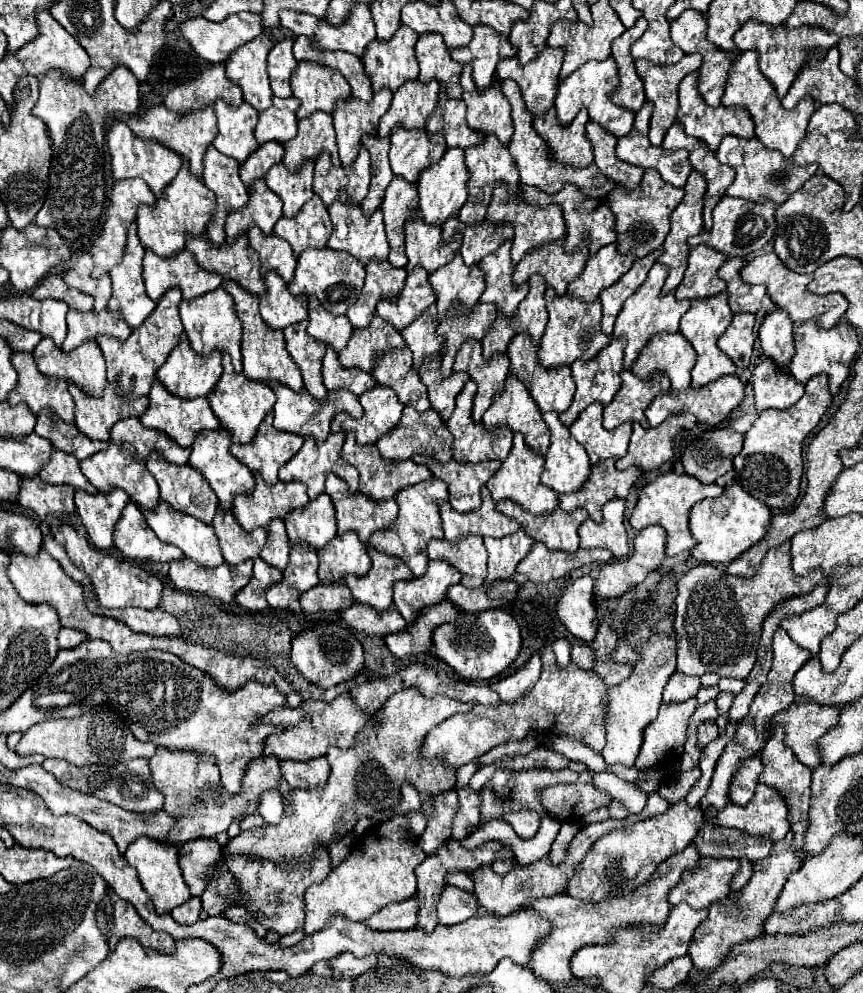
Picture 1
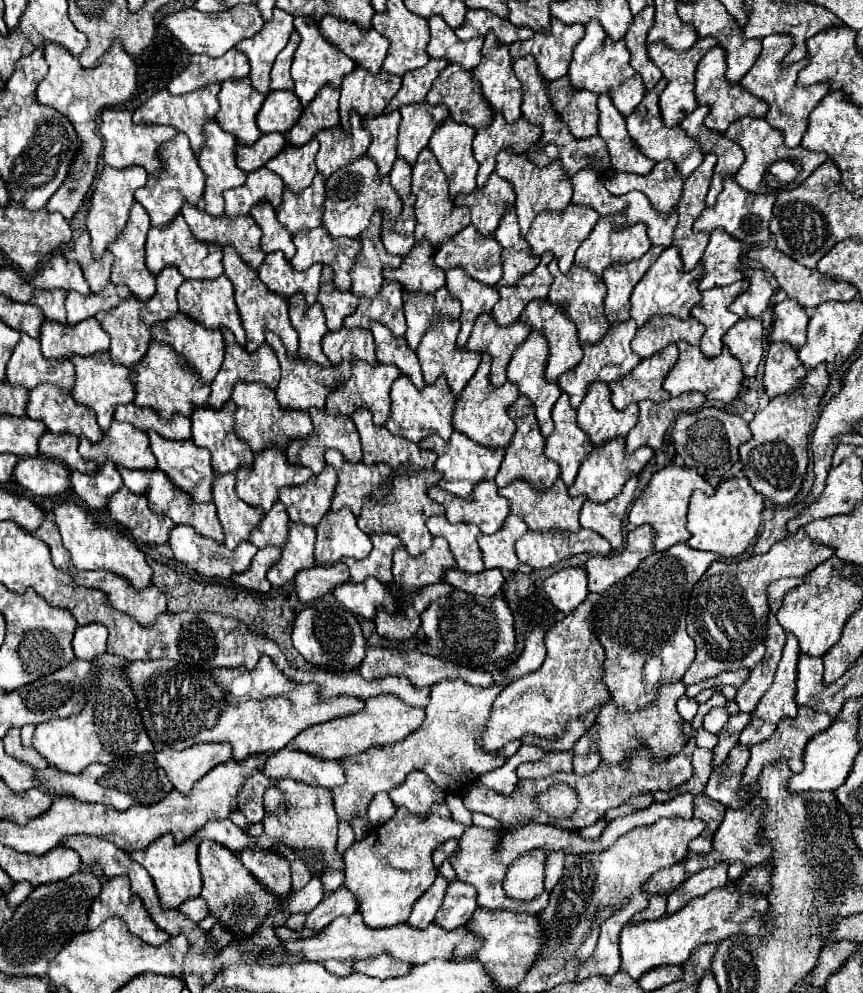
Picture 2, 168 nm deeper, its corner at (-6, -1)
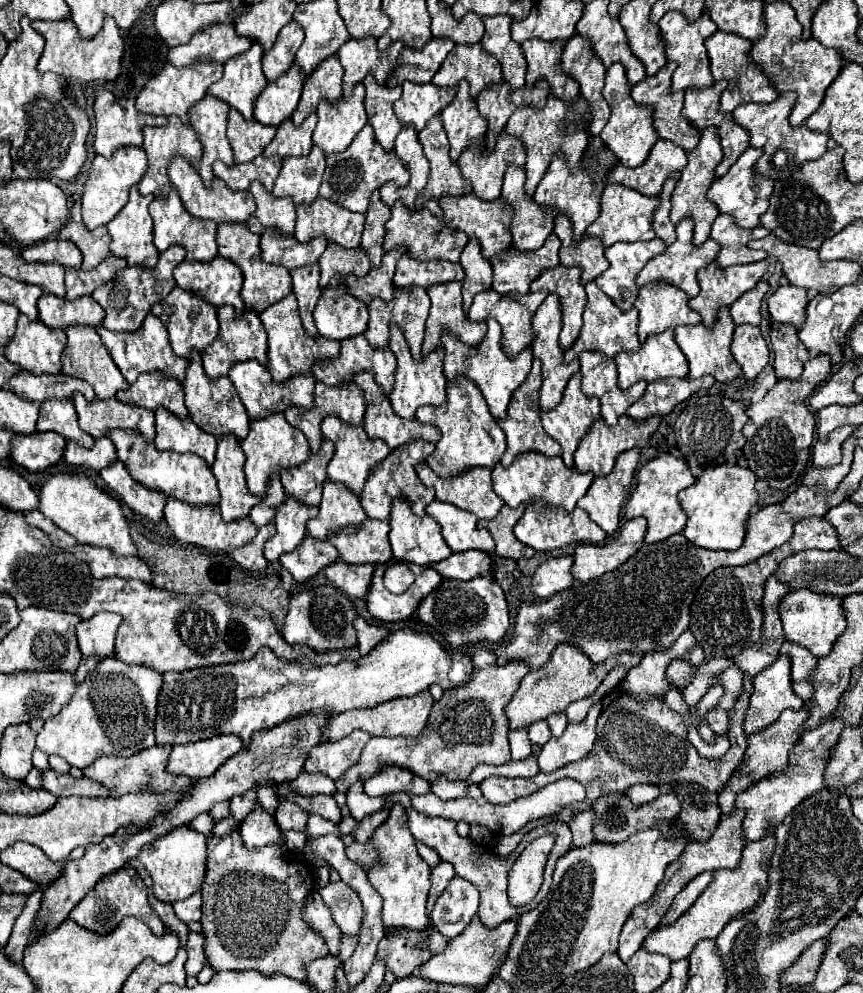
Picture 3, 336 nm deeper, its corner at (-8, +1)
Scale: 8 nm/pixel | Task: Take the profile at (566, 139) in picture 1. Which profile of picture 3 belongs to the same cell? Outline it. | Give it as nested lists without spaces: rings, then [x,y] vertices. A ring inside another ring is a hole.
[[[578,34],[566,44],[562,52],[562,72],[580,84],[580,92],[586,98],[592,114],[588,132],[598,136],[610,118],[610,106],[602,98],[606,68],[594,56],[590,44],[586,44],[586,40],[582,40]]]

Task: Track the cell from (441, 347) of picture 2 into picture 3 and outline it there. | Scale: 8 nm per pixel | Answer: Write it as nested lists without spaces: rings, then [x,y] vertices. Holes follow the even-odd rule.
[[[440,284],[430,288],[428,296],[432,300],[430,316],[426,320],[422,356],[428,356],[432,350],[442,348],[442,334],[448,332],[458,338],[462,344],[478,346],[486,336],[486,324],[470,322],[462,312],[462,284]]]

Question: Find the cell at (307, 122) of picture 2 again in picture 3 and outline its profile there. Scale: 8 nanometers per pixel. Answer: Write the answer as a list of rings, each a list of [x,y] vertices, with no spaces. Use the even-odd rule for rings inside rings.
[[[332,56],[330,60],[324,60],[318,66],[318,70],[314,70],[314,76],[310,76],[310,80],[304,82],[300,104],[292,116],[292,122],[296,128],[302,126],[308,114],[316,112],[316,106],[322,100],[334,104],[342,98],[342,76],[344,76],[344,70],[336,56]]]

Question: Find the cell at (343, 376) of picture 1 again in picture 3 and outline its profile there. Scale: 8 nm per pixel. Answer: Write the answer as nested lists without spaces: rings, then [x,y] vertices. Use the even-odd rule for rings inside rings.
[[[338,280],[322,292],[314,310],[314,322],[320,336],[340,342],[366,332],[368,308],[360,300],[348,296],[346,286],[336,284]]]

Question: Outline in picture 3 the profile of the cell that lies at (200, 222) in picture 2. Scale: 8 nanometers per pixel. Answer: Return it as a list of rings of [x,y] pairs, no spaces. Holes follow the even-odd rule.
[[[174,158],[170,162],[170,168],[168,168],[168,176],[172,180],[172,184],[176,186],[178,190],[178,196],[180,200],[184,202],[184,208],[190,212],[190,216],[198,218],[198,220],[214,220],[218,224],[226,222],[226,224],[232,224],[232,222],[238,222],[238,224],[244,224],[248,222],[256,208],[254,208],[254,198],[250,196],[250,192],[230,192],[226,188],[226,184],[222,184],[222,180],[214,178],[214,188],[204,188],[198,172],[194,166],[190,166],[186,160],[182,158]]]

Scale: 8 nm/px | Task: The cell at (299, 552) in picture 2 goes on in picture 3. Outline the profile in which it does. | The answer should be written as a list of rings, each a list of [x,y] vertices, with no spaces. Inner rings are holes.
[[[284,500],[284,504],[278,508],[278,514],[274,518],[276,534],[266,542],[264,558],[268,562],[278,562],[278,558],[286,552],[296,550],[298,544],[302,544],[306,536],[306,524],[310,518],[316,518],[316,508],[302,508],[296,500]]]

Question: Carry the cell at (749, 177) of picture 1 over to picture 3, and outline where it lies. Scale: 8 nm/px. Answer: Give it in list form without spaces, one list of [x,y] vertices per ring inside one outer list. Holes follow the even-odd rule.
[[[784,94],[776,102],[770,102],[770,104],[744,104],[742,108],[738,108],[738,110],[732,112],[734,122],[740,124],[744,130],[748,130],[748,134],[750,134],[750,146],[764,150],[762,158],[756,164],[756,170],[754,170],[756,174],[780,180],[784,176],[790,176],[804,162],[818,160],[828,150],[826,144],[828,144],[830,138],[826,138],[822,132],[810,132],[806,126],[792,128],[788,124],[788,114],[790,114],[790,110],[794,106],[794,100],[796,100],[794,94]],[[776,150],[784,150],[786,156],[788,156],[788,164],[782,170],[776,170],[774,164],[772,164],[772,156],[774,156]]]

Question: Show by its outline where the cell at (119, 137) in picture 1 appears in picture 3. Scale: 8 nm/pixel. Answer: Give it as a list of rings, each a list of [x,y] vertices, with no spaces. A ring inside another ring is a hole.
[[[98,88],[96,90],[96,102],[94,102],[94,116],[96,116],[96,140],[94,140],[94,148],[98,154],[102,154],[104,158],[112,158],[114,152],[118,148],[124,146],[138,146],[142,148],[144,136],[142,130],[146,126],[166,126],[168,118],[160,118],[160,116],[142,116],[138,110],[134,110],[134,100],[116,100],[114,94]]]

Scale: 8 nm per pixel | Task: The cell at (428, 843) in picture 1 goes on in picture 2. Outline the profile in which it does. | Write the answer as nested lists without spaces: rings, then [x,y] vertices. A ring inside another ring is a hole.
[[[424,772],[408,774],[408,778],[400,786],[392,788],[392,792],[388,794],[394,806],[408,808],[420,818],[426,818],[432,804],[442,804],[446,798],[446,794]]]

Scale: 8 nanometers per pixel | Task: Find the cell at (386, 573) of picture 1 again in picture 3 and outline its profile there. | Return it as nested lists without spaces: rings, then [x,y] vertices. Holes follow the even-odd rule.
[[[368,518],[360,530],[342,532],[342,536],[334,536],[330,544],[346,564],[388,564],[392,560],[388,532],[388,520]]]

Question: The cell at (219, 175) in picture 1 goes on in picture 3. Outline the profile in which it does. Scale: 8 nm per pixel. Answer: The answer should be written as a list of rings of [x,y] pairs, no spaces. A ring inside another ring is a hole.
[[[210,96],[194,104],[194,108],[190,108],[190,126],[194,128],[198,142],[202,144],[202,150],[204,150],[198,166],[198,174],[206,188],[210,188],[214,182],[212,164],[216,160],[224,162],[226,166],[234,164],[232,148],[226,140],[228,112],[230,112],[228,104],[222,104],[220,100],[214,100]]]

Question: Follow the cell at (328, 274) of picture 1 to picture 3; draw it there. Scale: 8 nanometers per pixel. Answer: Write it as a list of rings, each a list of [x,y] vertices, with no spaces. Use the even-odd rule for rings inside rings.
[[[318,198],[310,208],[296,208],[296,240],[308,244],[312,238],[324,236],[328,242],[344,248],[358,248],[364,226],[364,216],[354,216],[330,204],[330,200]]]

